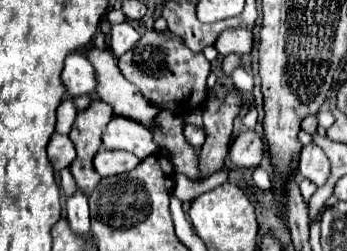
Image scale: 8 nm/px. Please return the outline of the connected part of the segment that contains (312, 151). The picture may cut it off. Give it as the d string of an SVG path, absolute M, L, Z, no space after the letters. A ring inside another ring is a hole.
M311 143L301 149L299 155L299 173L307 179L311 179L315 185L323 185L329 177L329 159L321 151L319 145Z

